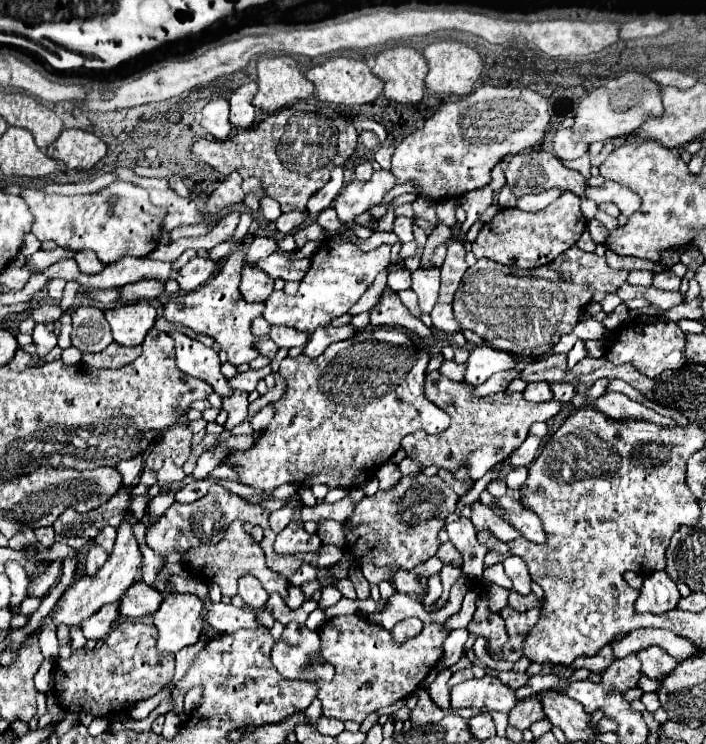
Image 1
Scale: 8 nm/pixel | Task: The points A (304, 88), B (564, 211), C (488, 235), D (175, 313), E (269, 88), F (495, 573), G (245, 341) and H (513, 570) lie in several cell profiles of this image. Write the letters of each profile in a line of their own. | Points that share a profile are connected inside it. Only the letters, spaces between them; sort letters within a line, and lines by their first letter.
A E
B C
D G
F
H

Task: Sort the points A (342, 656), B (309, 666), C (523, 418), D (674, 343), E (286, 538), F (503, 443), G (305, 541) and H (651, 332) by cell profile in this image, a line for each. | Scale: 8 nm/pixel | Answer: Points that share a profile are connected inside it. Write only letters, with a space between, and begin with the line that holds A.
A
B
C F
D H
E G

